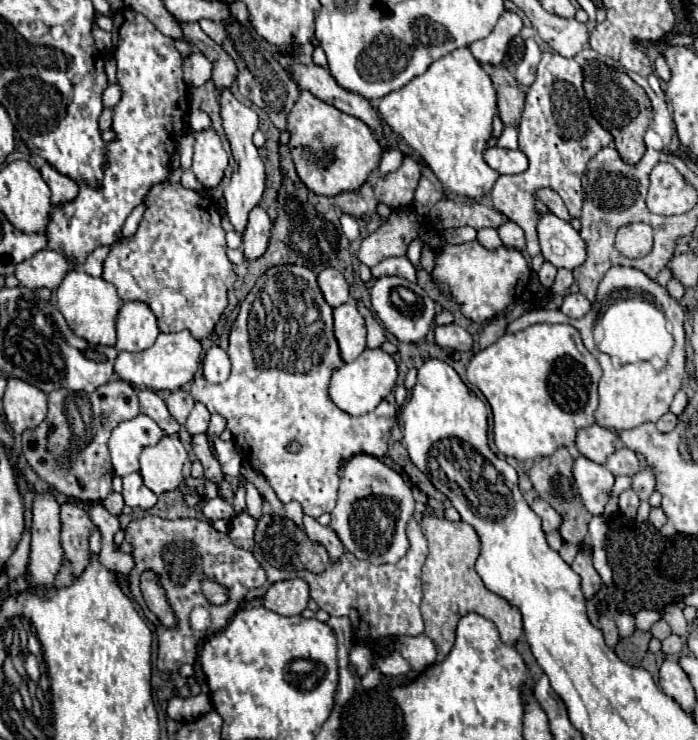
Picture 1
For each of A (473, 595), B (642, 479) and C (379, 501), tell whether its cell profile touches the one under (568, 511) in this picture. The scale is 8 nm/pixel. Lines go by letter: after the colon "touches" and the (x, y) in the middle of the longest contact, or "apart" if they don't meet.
A: apart
B: apart
C: apart

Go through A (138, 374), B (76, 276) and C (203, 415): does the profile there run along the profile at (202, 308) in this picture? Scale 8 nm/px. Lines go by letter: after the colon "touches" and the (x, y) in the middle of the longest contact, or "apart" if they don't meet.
A: touches (180, 331)
B: touches (113, 287)
C: apart

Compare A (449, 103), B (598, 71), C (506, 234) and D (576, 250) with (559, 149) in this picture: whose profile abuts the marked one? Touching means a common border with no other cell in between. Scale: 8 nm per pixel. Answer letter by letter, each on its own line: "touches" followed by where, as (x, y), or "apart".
A: touches (493, 184)
B: touches (592, 108)
C: touches (523, 231)
D: touches (536, 233)

